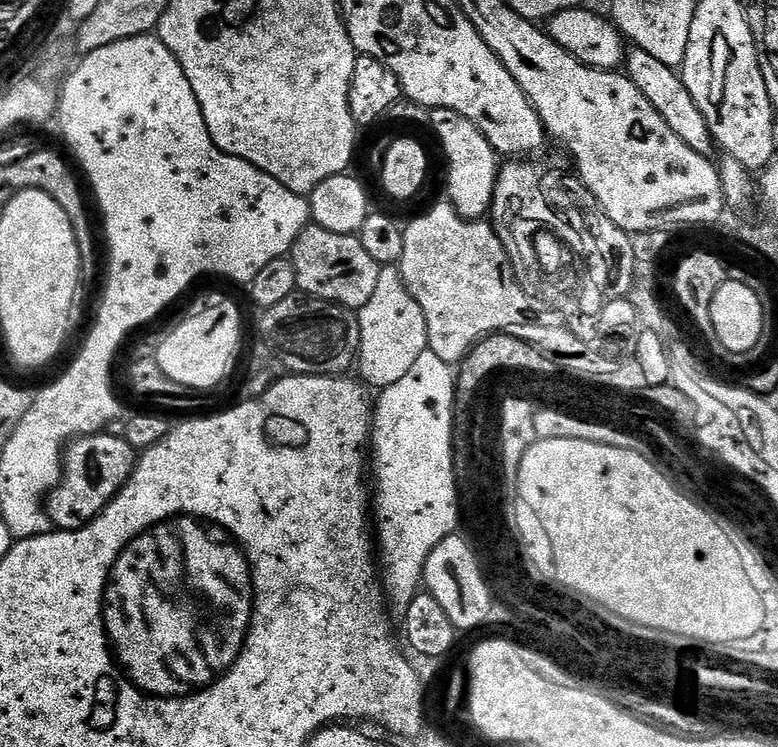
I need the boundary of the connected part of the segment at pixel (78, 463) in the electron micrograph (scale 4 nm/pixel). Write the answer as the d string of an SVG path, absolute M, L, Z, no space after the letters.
M108 430L93 432L91 436L73 439L65 447L60 482L52 487L46 497L48 522L53 529L70 533L75 528L91 525L115 501L116 495L136 468L137 449L132 448L123 435L111 436L110 433Z

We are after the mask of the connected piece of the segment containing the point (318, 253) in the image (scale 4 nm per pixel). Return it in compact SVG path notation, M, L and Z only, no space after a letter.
M315 226L306 227L302 234L298 234L290 259L296 275L296 287L303 295L313 296L331 304L341 304L349 310L359 310L366 306L366 302L370 302L370 294L374 294L374 282L378 282L378 274L382 267L378 262L374 262L374 258L370 258L370 254L362 246L359 235L334 234L334 230Z

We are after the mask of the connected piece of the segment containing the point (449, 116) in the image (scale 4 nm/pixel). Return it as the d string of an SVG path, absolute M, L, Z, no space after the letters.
M431 109L429 127L442 141L446 158L446 196L460 216L467 220L483 219L492 207L500 162L485 135L469 119L450 110Z

